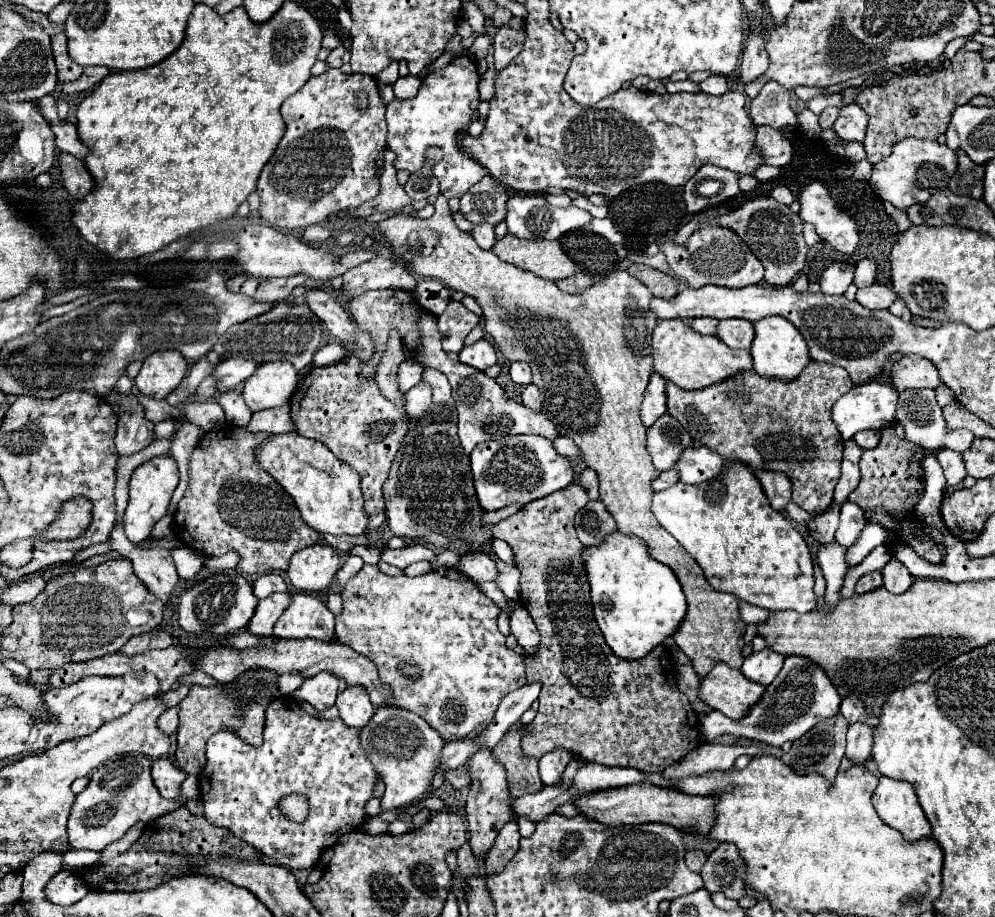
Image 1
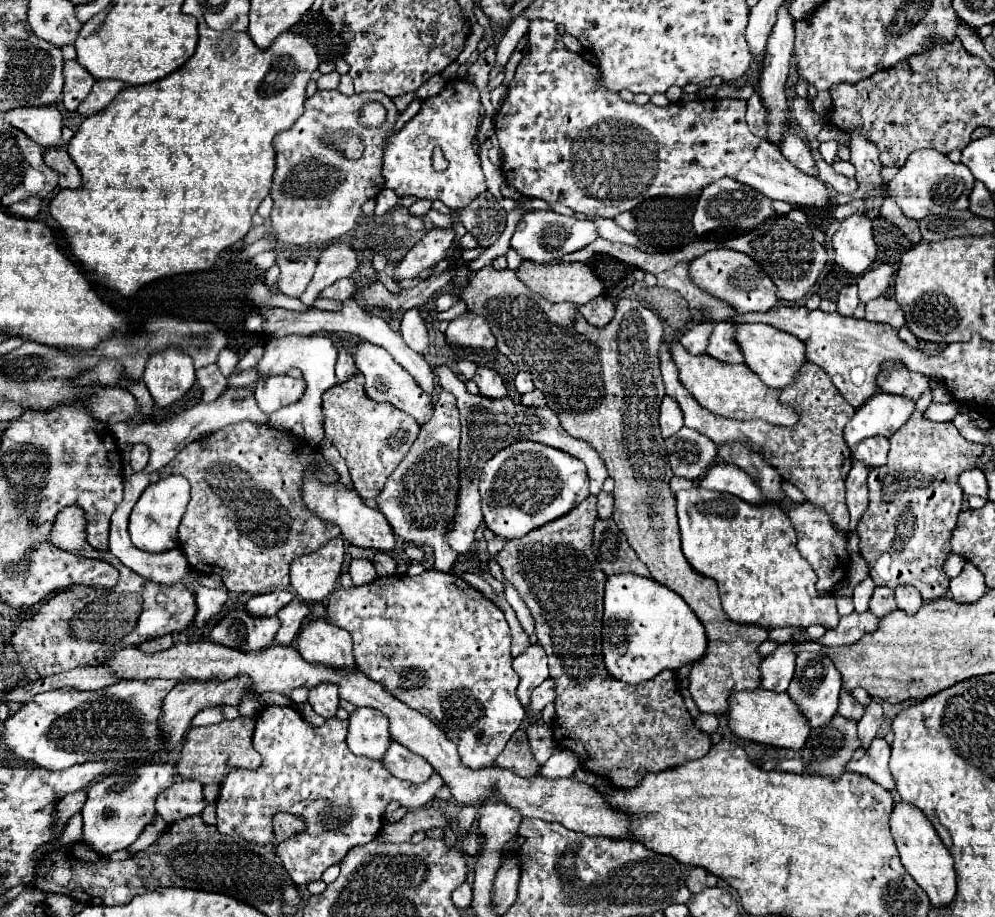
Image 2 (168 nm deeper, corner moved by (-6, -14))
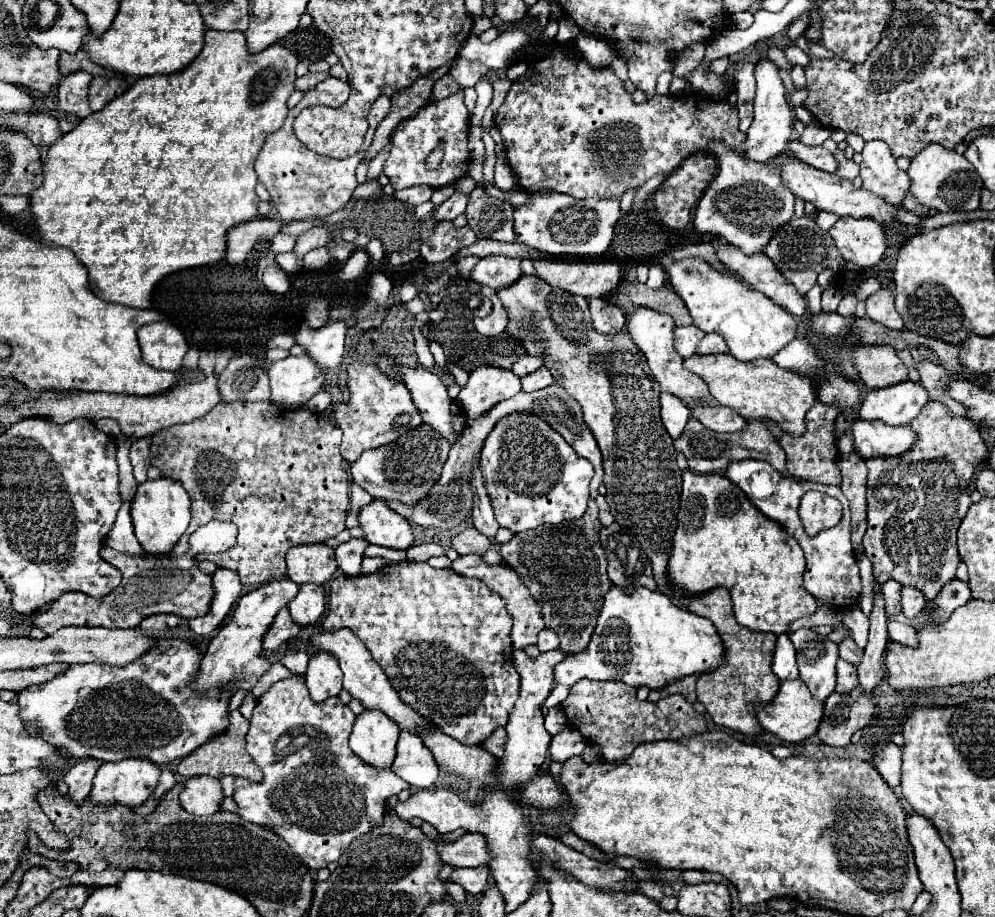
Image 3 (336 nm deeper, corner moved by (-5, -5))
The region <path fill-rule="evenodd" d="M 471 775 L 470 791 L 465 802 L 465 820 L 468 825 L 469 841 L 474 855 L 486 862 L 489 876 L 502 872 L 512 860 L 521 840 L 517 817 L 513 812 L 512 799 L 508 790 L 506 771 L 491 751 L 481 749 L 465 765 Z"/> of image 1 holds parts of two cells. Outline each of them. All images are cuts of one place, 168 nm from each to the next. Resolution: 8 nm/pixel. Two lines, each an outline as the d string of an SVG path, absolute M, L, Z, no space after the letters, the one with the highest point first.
M481 749L465 765L471 775L470 791L465 802L465 820L468 825L469 841L474 855L485 859L494 844L498 831L509 819L515 817L512 799L508 790L506 771L491 751Z
M512 817L502 825L502 829L498 831L498 836L485 857L487 875L492 876L502 872L508 865L508 861L512 860L519 849L519 840L521 840L518 830L517 817Z

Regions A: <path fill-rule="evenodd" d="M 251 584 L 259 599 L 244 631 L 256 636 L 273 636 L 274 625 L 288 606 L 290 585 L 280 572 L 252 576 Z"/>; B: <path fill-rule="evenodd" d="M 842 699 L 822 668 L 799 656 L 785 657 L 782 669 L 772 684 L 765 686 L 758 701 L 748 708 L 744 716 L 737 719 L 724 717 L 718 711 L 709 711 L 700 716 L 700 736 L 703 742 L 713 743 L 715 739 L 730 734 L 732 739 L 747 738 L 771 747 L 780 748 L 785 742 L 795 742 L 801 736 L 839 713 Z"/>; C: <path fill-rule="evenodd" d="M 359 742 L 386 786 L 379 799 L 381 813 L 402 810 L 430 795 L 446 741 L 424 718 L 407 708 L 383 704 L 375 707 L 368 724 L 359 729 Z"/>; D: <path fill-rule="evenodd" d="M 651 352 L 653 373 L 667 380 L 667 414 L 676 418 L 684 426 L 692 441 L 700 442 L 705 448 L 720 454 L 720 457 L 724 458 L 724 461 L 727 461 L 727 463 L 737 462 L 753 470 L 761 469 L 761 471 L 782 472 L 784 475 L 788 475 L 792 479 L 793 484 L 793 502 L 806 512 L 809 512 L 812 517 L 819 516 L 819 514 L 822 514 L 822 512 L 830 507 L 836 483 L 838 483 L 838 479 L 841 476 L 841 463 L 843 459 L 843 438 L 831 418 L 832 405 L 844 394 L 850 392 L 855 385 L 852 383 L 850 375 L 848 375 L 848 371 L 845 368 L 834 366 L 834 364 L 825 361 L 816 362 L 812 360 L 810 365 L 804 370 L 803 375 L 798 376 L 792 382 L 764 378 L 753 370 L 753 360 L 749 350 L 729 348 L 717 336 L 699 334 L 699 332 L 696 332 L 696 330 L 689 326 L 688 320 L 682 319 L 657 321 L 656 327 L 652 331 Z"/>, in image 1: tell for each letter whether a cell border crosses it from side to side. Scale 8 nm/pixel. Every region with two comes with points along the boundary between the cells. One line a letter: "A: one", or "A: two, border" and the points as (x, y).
A: two, border (289, 591), (271, 593), (259, 599)
B: one
C: one
D: two, border (752, 370), (744, 369), (716, 383), (691, 390), (678, 387), (671, 381), (667, 382)

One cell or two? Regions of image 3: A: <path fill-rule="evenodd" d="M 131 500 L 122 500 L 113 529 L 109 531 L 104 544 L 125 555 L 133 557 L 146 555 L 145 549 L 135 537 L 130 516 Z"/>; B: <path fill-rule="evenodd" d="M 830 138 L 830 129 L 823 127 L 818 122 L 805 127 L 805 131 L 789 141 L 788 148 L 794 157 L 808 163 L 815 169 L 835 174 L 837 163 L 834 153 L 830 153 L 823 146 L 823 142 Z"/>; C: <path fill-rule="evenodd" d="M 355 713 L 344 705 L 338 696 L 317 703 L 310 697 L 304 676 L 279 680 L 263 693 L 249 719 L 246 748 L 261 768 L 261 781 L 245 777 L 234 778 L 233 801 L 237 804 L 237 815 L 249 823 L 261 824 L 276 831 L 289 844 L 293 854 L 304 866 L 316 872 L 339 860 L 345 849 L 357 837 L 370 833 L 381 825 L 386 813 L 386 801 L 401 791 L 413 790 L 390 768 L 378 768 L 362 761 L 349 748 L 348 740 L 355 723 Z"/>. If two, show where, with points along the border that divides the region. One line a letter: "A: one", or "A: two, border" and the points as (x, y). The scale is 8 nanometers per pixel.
A: one
B: two, border (798, 137), (802, 143), (822, 145)
C: one

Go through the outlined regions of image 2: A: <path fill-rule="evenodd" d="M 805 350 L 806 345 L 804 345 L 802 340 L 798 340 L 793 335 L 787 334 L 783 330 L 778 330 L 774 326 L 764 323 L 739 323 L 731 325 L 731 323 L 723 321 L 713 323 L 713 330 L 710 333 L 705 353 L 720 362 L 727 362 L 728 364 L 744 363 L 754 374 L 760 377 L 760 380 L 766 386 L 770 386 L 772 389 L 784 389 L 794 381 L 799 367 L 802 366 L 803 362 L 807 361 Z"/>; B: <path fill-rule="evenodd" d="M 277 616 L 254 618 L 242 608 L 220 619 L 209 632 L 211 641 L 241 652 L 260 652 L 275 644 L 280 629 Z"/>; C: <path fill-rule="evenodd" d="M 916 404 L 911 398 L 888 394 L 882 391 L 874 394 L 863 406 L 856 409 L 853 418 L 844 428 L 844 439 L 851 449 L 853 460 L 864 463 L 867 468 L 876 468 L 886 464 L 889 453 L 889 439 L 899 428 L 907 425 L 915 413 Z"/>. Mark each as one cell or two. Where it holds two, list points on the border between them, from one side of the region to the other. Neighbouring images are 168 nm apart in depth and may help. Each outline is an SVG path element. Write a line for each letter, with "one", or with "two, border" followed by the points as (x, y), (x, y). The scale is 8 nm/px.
A: two, border (733, 325), (732, 337), (742, 355), (743, 362)
B: one
C: two, border (888, 439), (881, 435), (865, 437), (851, 449)

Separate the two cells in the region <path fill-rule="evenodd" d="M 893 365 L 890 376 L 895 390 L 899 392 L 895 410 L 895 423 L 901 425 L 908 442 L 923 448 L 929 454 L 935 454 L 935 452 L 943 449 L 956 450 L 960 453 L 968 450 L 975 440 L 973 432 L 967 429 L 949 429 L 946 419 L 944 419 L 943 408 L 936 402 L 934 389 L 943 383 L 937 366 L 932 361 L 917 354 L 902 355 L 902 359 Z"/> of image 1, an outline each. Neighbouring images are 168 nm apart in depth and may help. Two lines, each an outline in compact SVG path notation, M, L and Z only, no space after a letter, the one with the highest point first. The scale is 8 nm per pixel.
M917 354L902 355L902 359L893 365L890 376L897 392L907 389L935 389L943 383L937 366Z
M907 389L898 393L898 401L895 410L895 423L901 425L905 438L911 444L923 448L929 454L935 454L943 449L956 450L963 453L970 448L975 436L967 429L952 430L948 428L944 419L943 408L936 402L934 389Z

